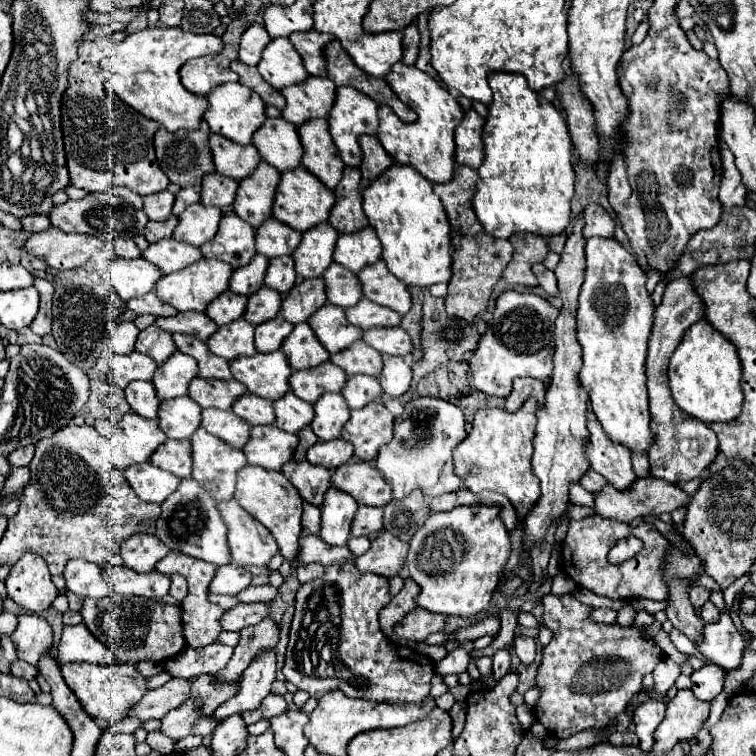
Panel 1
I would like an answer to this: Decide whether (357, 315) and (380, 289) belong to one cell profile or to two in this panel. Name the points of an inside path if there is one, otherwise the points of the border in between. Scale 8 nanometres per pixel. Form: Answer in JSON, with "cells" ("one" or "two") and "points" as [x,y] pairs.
{"cells":"two","points":[[363,297],[372,300],[376,304],[386,306],[386,308],[391,308],[398,312],[399,315],[403,315]]}

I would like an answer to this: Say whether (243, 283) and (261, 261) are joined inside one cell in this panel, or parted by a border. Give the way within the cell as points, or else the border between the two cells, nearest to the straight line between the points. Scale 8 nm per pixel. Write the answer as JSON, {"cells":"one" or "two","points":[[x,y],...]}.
{"cells":"one","points":[[243,278]]}

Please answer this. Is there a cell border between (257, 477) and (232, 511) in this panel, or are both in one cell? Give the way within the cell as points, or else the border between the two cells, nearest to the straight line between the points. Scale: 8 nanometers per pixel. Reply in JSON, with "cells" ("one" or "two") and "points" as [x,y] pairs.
{"cells":"two","points":[[233,499],[236,499],[238,504],[248,514],[251,514],[258,520],[259,523],[266,526],[267,531]]}

